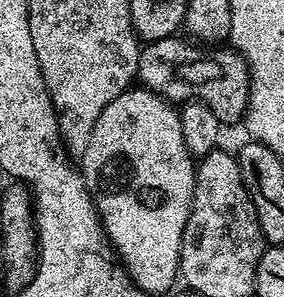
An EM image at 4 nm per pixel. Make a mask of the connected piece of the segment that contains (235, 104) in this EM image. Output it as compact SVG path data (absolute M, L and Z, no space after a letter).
M171 35L153 43L144 43L140 49L137 80L147 90L173 105L196 100L206 104L222 125L239 124L244 112L248 110L252 84L252 75L248 72L248 62L244 60L244 56L228 45L207 47L199 42L180 38Z

